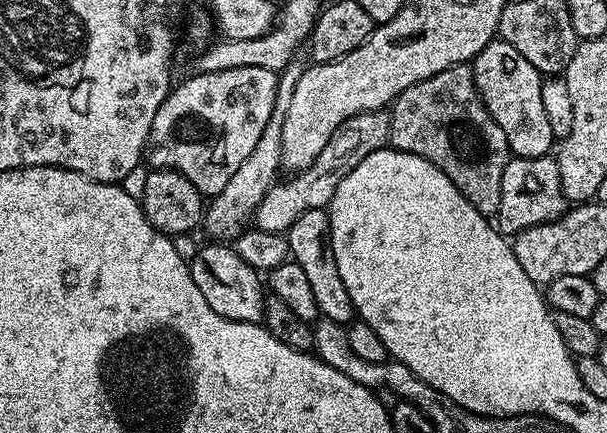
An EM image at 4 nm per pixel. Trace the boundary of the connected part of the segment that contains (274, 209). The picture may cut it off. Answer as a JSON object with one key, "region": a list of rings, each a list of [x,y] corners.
{"region":[[[385,109],[369,110],[363,114],[344,120],[336,128],[332,140],[324,144],[324,152],[316,156],[316,160],[307,170],[299,170],[293,175],[291,182],[275,181],[264,200],[254,212],[253,221],[257,229],[273,234],[285,234],[292,224],[296,224],[299,216],[309,210],[321,210],[329,207],[332,196],[336,196],[336,188],[340,188],[340,180],[364,160],[364,156],[372,156],[372,152],[383,149],[390,141],[390,114]]]}

